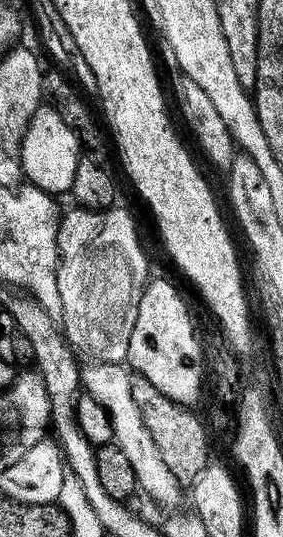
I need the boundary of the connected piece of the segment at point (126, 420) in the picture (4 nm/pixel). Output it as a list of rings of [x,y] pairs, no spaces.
[[[89,362],[87,366],[82,371],[83,390],[98,401],[102,409],[106,409],[112,422],[112,438],[122,453],[126,453],[130,465],[134,465],[137,488],[145,491],[160,507],[178,506],[182,484],[176,480],[174,473],[170,473],[166,461],[162,461],[162,453],[158,453],[158,445],[154,445],[154,437],[150,437],[150,429],[142,417],[142,409],[138,409],[134,402],[133,372],[124,363]]]

